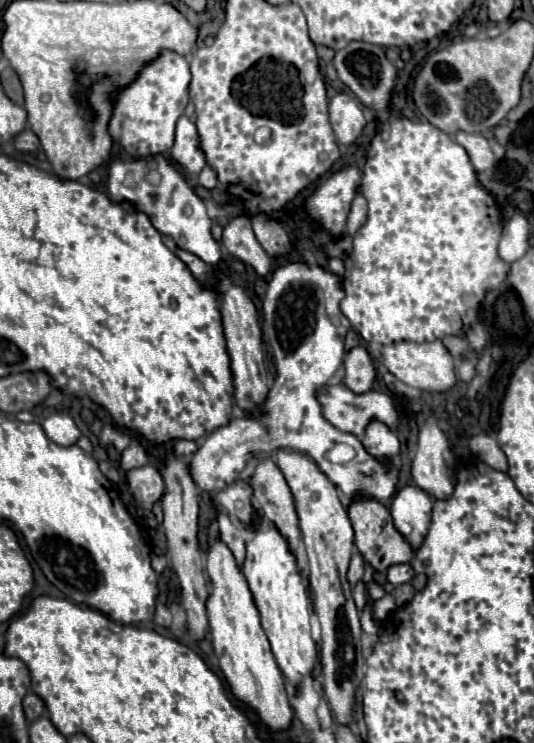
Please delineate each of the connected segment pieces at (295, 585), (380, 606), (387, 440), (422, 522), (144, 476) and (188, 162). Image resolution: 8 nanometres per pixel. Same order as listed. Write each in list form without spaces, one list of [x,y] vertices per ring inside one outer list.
[[[271,526],[267,532],[257,532],[255,538],[247,542],[247,558],[245,558],[245,564],[243,564],[243,576],[245,576],[247,584],[249,584],[253,602],[257,606],[257,610],[259,610],[261,626],[263,626],[263,630],[265,630],[269,642],[271,642],[273,656],[275,656],[283,676],[287,678],[287,682],[293,688],[299,688],[303,676],[311,674],[313,668],[315,668],[317,644],[311,638],[309,598],[307,598],[307,590],[305,590],[305,584],[303,584],[303,578],[301,578],[299,568],[297,568],[297,558],[291,554],[291,550],[287,546],[287,540],[279,534],[279,530],[275,526]]]
[[[390,594],[374,602],[373,611],[377,619],[383,620],[397,609],[396,603]]]
[[[377,420],[367,426],[363,446],[371,456],[389,456],[389,460],[395,460],[401,452],[397,436]]]
[[[405,486],[393,498],[391,504],[393,524],[401,532],[401,536],[409,540],[413,550],[421,546],[421,540],[425,538],[425,532],[431,524],[431,508],[433,508],[431,496],[417,486]]]
[[[141,466],[127,472],[127,482],[135,498],[139,498],[145,504],[155,504],[161,500],[165,484],[157,468],[153,466]]]
[[[181,116],[177,120],[175,144],[171,148],[171,156],[179,166],[183,166],[191,174],[199,174],[201,168],[205,168],[207,164],[203,152],[199,150],[199,136],[195,124],[187,116]]]

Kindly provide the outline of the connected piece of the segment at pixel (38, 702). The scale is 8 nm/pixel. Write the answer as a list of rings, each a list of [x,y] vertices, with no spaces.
[[[29,692],[29,694],[23,698],[23,710],[25,710],[25,718],[27,718],[29,722],[33,722],[33,720],[37,720],[37,716],[43,716],[45,704],[43,704],[43,700],[41,700],[37,694]]]

